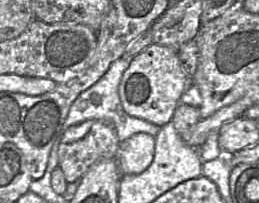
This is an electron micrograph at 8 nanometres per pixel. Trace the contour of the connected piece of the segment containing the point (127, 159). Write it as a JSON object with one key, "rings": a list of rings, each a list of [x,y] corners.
{"rings":[[[137,133],[120,142],[117,163],[123,175],[140,174],[152,163],[155,154],[155,136]]]}

